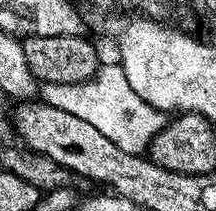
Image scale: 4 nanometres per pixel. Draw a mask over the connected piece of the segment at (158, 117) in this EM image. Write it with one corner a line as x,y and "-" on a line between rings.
118,63
101,64
96,74
82,83
54,83
44,85
42,100
46,105
58,107
58,111
70,111
70,115
78,115
78,119
86,119
93,127
98,127
110,143
122,147
127,153
143,154
154,135
162,131
166,124
165,114
146,103
130,87
124,69

